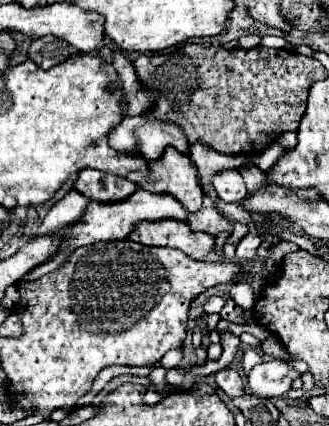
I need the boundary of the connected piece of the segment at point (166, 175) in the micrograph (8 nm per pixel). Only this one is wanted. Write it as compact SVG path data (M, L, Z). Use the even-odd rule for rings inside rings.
M168 147L162 159L148 163L148 169L150 175L136 171L128 177L146 191L174 195L174 199L178 199L190 213L202 207L204 191L198 183L196 167L186 155L178 153L174 147Z

